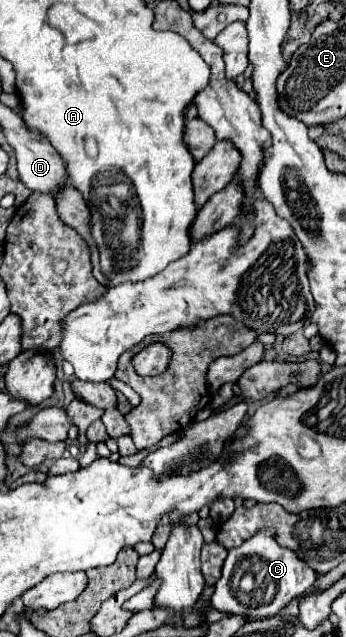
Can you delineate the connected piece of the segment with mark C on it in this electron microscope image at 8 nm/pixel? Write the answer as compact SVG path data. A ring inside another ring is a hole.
M271 527L259 529L251 539L247 539L243 545L229 551L221 579L215 583L215 591L211 597L211 605L219 611L231 611L231 613L243 613L251 619L267 619L273 617L287 599L295 599L299 591L307 591L311 583L315 583L315 571L299 559L291 549L281 547L275 541L275 531ZM245 573L255 575L255 587L251 591L241 591L239 583Z

